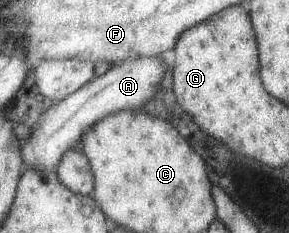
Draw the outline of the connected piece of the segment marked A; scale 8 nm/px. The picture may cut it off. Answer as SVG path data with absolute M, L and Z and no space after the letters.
M132 56L122 63L118 63L108 69L104 75L94 77L91 81L84 83L73 93L66 95L64 99L50 105L40 117L36 127L32 127L30 134L25 140L18 141L22 165L24 169L34 171L55 171L58 159L66 149L79 146L80 135L86 127L94 126L102 117L118 111L138 111L148 107L152 99L154 87L158 85L162 73L163 61L159 56Z

